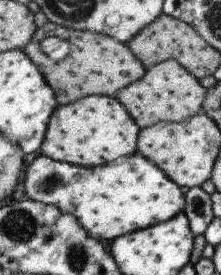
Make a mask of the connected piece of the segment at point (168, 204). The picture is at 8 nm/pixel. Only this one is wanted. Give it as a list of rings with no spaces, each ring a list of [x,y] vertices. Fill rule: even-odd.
[[[136,152],[117,159],[114,163],[95,167],[81,167],[53,161],[40,154],[23,166],[22,188],[27,198],[45,205],[55,206],[62,214],[73,216],[89,237],[111,241],[113,238],[151,227],[172,218],[183,210],[184,189],[174,184],[155,164]]]

